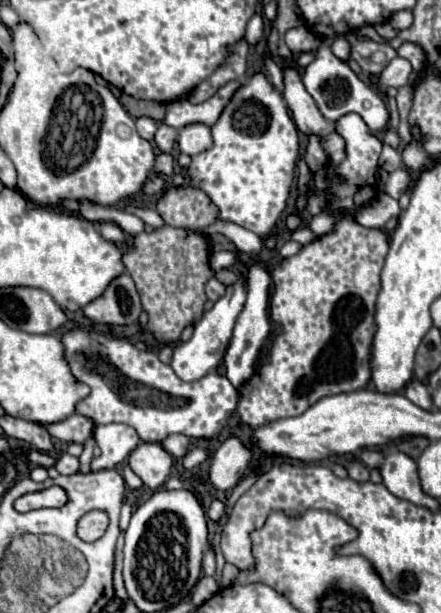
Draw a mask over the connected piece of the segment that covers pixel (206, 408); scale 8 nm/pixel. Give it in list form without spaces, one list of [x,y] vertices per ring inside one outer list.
[[[75,329],[75,331],[65,333],[61,341],[65,341],[65,357],[69,357],[73,375],[91,387],[89,397],[85,397],[85,401],[81,401],[81,405],[77,405],[77,413],[93,417],[95,425],[127,423],[137,429],[141,441],[161,443],[173,433],[181,433],[181,435],[195,437],[195,439],[209,439],[209,437],[217,435],[221,429],[225,429],[227,421],[235,415],[237,389],[231,385],[231,381],[225,375],[207,373],[199,381],[185,383],[173,373],[173,369],[167,363],[159,361],[159,357],[155,353],[139,351],[127,339],[103,337],[93,331]]]

